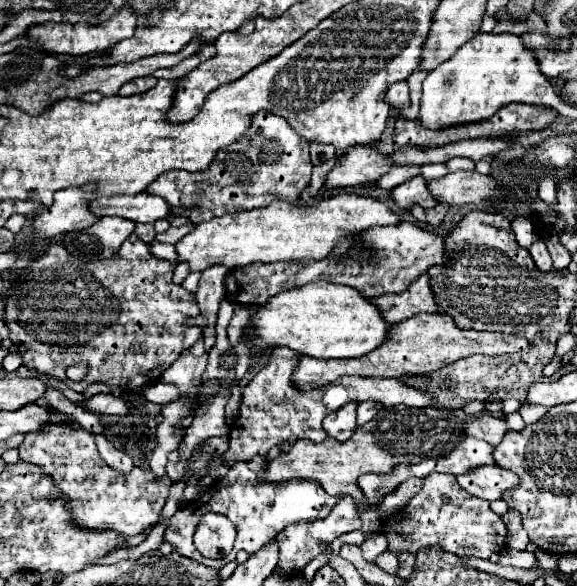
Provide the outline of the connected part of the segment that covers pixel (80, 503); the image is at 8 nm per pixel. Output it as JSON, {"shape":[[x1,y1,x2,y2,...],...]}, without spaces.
{"shape":[[55,423,45,425,41,431,25,435,25,441,19,445,19,457,21,461,39,465,43,473,49,473,57,481,57,491,67,497,69,507,73,509,75,515,73,519,79,521,79,525,85,529,113,529,123,535,137,535,161,519,161,509,169,495,171,479,167,475,157,477,151,469,139,469,139,467,133,467,133,471,125,475,115,473,99,457,95,441,91,433,85,429,73,429,69,425,55,425]]}

